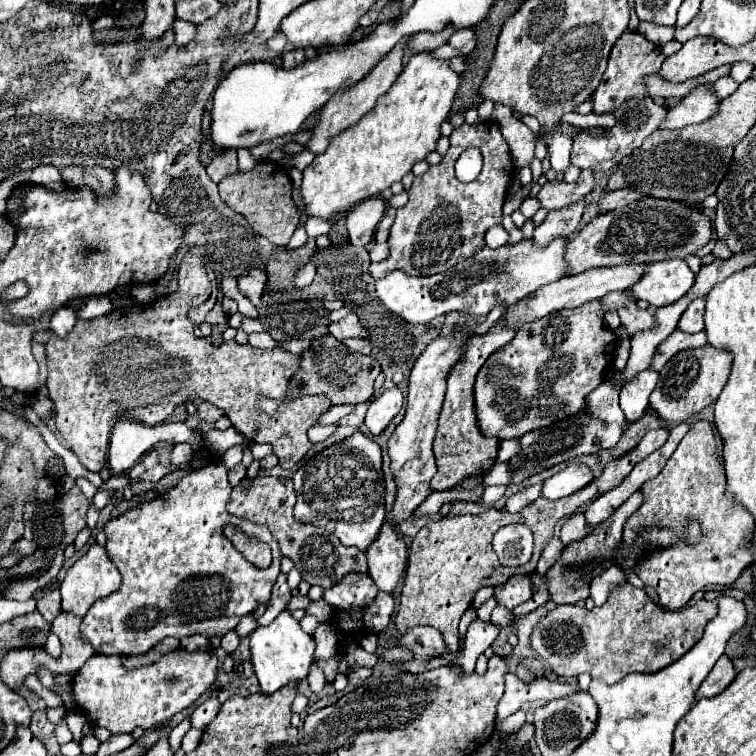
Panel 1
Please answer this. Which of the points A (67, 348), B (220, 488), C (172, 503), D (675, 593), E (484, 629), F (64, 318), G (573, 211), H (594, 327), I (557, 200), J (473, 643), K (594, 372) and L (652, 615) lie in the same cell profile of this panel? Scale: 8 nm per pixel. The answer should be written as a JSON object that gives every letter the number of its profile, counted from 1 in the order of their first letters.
{"A":1,"B":2,"C":2,"D":3,"E":4,"F":5,"G":6,"H":7,"I":8,"J":4,"K":7,"L":9}

